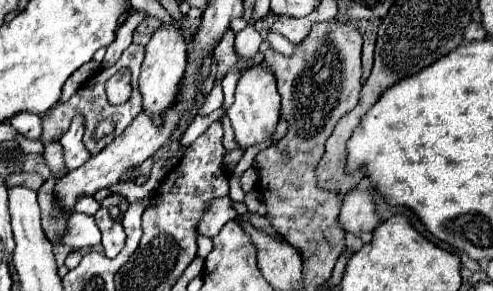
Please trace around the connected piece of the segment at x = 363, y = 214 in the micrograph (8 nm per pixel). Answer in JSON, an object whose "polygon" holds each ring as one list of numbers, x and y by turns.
{"polygon":[[350,191,344,197,340,209,340,225,344,231,360,233,360,231,374,231,378,225,378,215,372,203,372,191]]}

